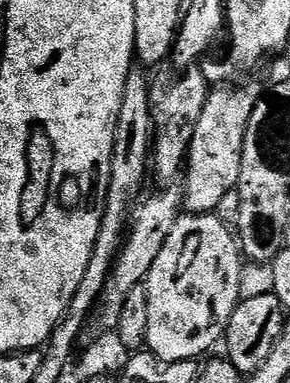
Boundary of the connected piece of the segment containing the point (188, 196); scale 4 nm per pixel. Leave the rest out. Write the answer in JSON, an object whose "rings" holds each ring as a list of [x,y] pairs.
{"rings":[[[248,82],[245,86],[240,84],[220,84],[209,93],[206,100],[206,108],[202,108],[202,116],[198,116],[198,125],[194,128],[194,140],[190,140],[188,149],[188,161],[182,174],[184,188],[184,210],[189,214],[211,214],[218,208],[222,196],[226,192],[235,190],[240,182],[242,172],[242,148],[246,140],[246,128],[250,124],[250,116],[258,104],[262,93],[256,82]]]}

